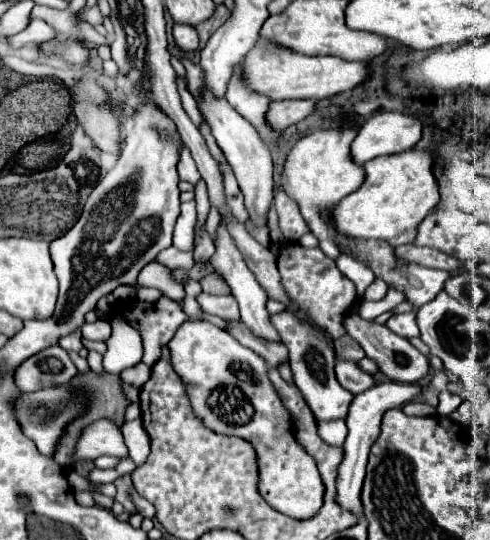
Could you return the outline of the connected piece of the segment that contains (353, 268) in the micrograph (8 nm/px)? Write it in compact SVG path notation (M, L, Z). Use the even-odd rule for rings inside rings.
M343 254L337 258L337 266L355 284L357 304L351 308L351 312L359 312L359 304L363 302L363 294L365 294L367 286L375 280L375 274L367 266L363 266L361 262L357 262L357 260L349 258L349 256L343 256Z

